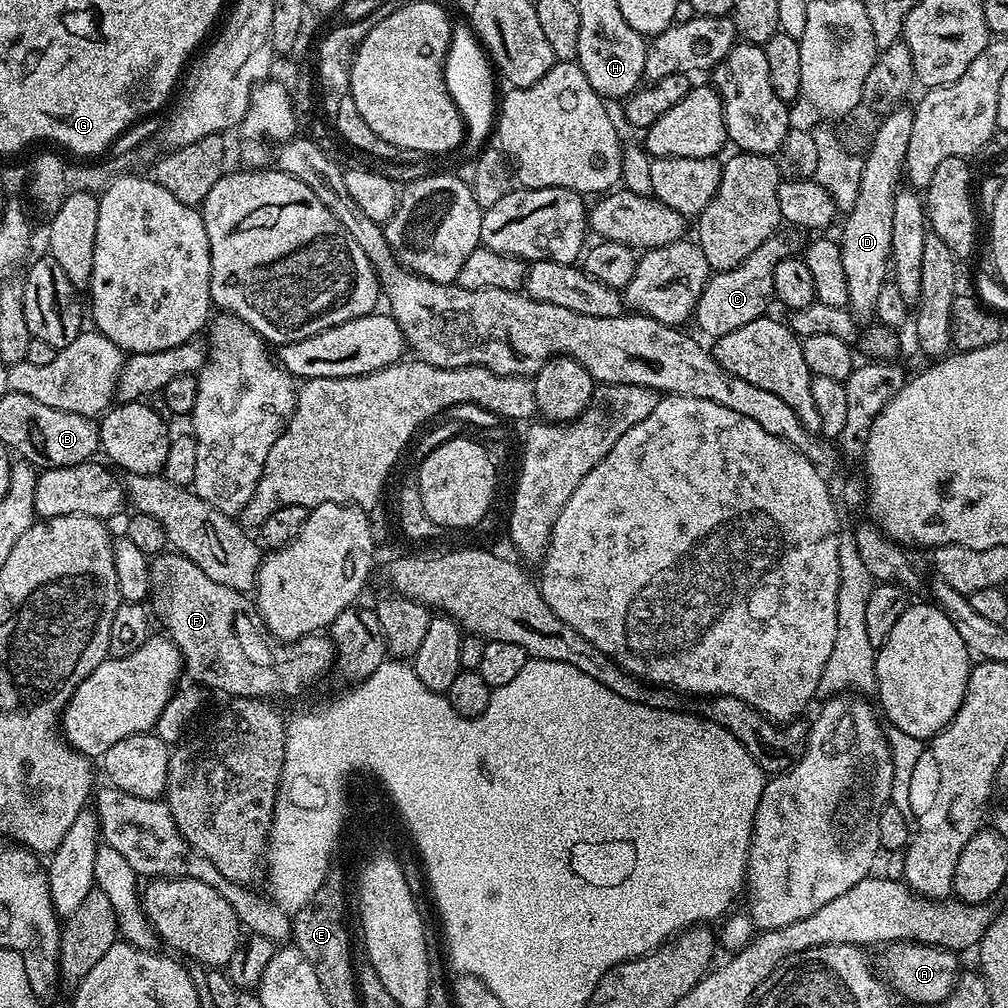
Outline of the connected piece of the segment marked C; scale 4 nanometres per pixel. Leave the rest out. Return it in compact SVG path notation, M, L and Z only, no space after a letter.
M780 239L762 242L762 246L758 246L758 250L738 266L709 275L694 313L694 324L709 338L730 334L730 330L738 330L738 326L746 326L746 322L754 322L769 311L768 303L774 300L774 270L780 260L793 255L791 246Z

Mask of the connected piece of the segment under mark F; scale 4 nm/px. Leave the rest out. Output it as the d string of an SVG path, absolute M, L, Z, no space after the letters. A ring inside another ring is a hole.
M175 550L155 557L150 567L151 611L157 621L164 623L163 631L180 649L183 671L187 675L189 672L197 685L225 692L228 698L296 696L303 688L318 683L331 668L333 671L338 657L327 635L304 636L291 642L273 638L245 593L218 586L190 558Z

